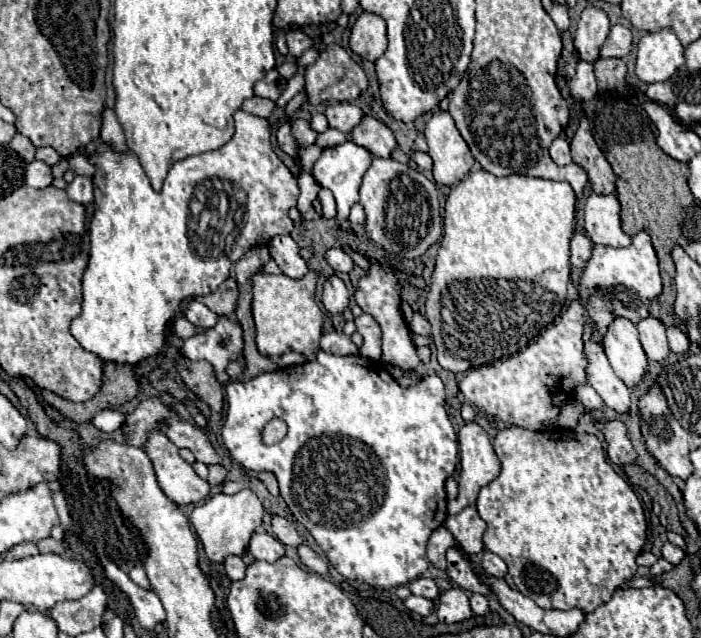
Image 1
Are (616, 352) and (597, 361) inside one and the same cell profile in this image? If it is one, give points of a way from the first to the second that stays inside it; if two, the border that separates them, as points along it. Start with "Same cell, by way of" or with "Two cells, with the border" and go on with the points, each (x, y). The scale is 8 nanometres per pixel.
Two cells, with the border (603, 346), (604, 353), (608, 357), (612, 369), (629, 387), (630, 391)

